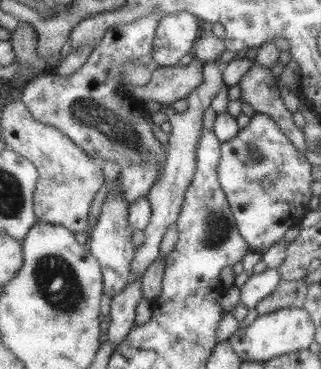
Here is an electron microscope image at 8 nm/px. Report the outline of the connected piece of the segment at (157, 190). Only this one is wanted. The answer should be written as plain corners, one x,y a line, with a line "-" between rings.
206,63
201,70
202,82
198,87
194,88
186,97
187,108
182,109
182,113
176,113
170,105
160,105
160,110
166,115
166,121
170,123
171,132
168,142
165,144
166,157
162,172
159,172
158,179
150,187
145,195
149,206
151,207
151,216
143,230
144,241
140,247
135,248
133,262
131,263
131,281
134,278
140,278
141,273
159,256
159,243
161,242
163,233
169,225
177,220
177,215
186,192
188,185
192,182
194,169
196,168
195,149
197,141
201,136
202,115
210,107
212,98
225,85
222,81
218,64

